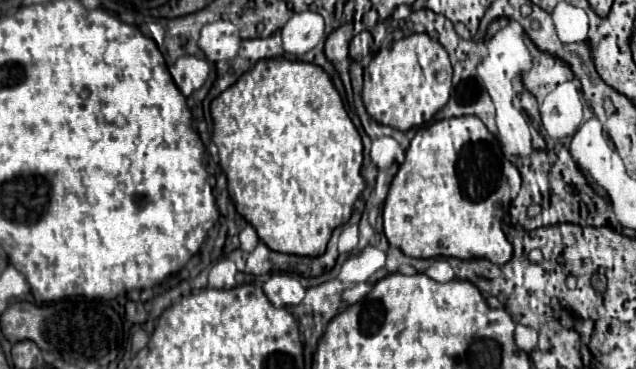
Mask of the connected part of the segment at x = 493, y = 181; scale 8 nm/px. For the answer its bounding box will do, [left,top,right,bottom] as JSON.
[384,115,520,265]

